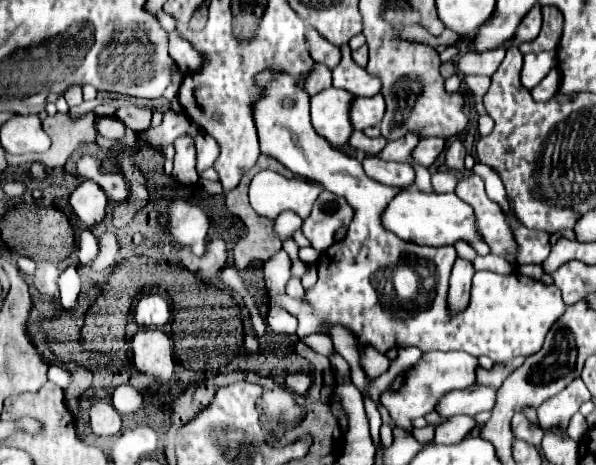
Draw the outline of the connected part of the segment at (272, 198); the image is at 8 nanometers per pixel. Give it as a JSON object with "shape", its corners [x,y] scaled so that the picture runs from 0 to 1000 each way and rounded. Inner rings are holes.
{"shape":[[[436,368],[419,394],[419,441],[443,467],[466,467],[477,449],[517,467],[540,402],[503,381],[477,381],[460,368]]]}

